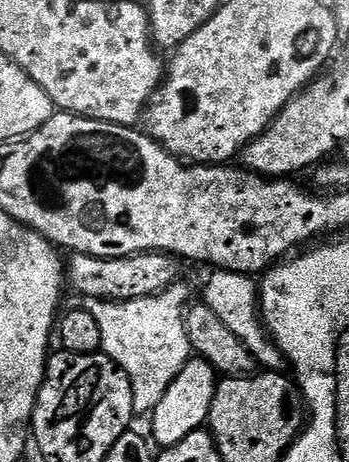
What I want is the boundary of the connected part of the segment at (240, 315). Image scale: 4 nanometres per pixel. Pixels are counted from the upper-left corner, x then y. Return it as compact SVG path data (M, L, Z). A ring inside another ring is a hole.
M214 269L213 274L205 282L205 298L204 305L211 308L211 312L215 312L215 316L219 316L219 320L223 320L223 324L227 324L227 328L231 328L231 332L238 338L243 346L247 348L247 352L251 352L254 363L258 367L264 368L269 372L281 372L286 369L287 363L285 357L282 356L281 350L274 344L270 338L268 330L265 329L259 317L259 286L256 281L248 274L240 274L239 272L231 272L230 270Z

